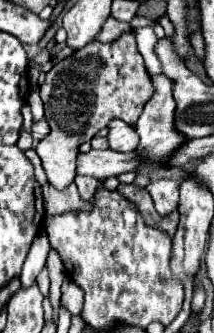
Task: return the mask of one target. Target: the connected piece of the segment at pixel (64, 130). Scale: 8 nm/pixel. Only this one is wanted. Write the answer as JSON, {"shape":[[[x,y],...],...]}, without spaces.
{"shape":[[[132,31],[124,33],[114,43],[92,41],[90,45],[78,49],[72,57],[56,63],[46,73],[46,81],[40,85],[46,121],[52,131],[36,147],[50,185],[60,191],[72,185],[76,177],[78,147],[84,141],[90,141],[114,117],[130,125],[136,123],[150,95],[150,75],[144,67],[144,59],[136,47]]]}

